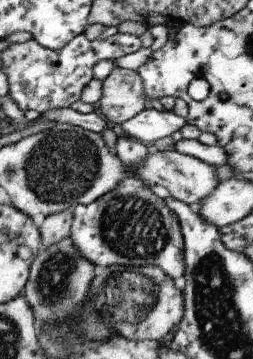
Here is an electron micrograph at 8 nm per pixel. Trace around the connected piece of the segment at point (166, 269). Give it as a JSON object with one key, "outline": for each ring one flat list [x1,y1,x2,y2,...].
{"outline":[[125,177,111,191,72,210,70,237,73,247,91,265,136,268,157,266,179,286,183,280,183,240,175,213,138,179]]}

